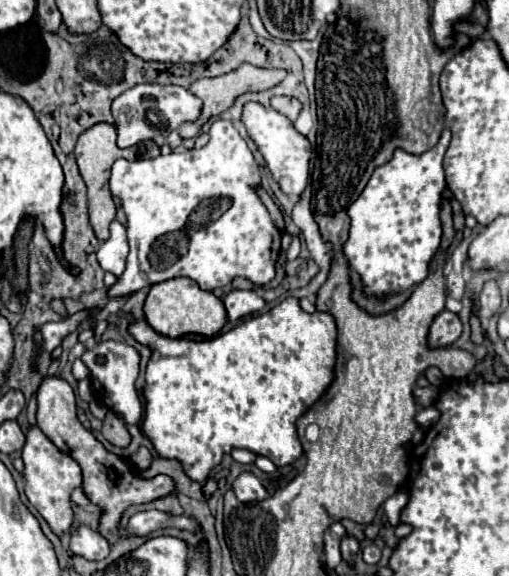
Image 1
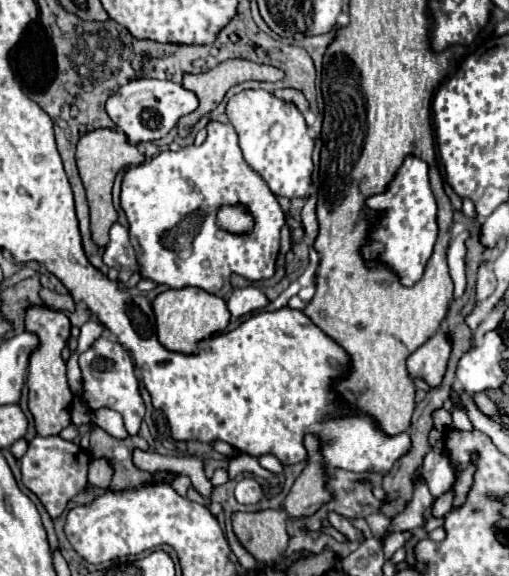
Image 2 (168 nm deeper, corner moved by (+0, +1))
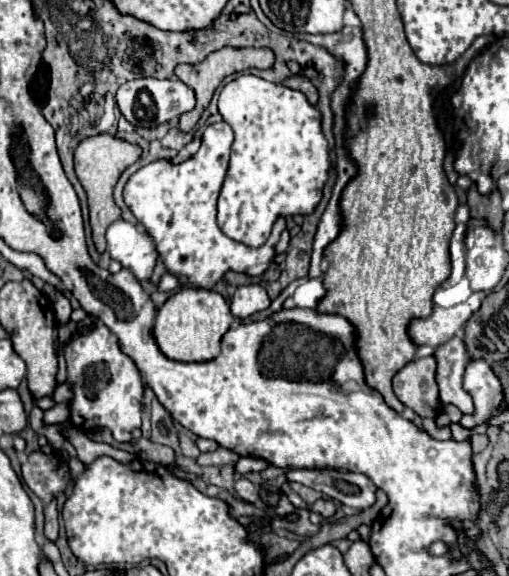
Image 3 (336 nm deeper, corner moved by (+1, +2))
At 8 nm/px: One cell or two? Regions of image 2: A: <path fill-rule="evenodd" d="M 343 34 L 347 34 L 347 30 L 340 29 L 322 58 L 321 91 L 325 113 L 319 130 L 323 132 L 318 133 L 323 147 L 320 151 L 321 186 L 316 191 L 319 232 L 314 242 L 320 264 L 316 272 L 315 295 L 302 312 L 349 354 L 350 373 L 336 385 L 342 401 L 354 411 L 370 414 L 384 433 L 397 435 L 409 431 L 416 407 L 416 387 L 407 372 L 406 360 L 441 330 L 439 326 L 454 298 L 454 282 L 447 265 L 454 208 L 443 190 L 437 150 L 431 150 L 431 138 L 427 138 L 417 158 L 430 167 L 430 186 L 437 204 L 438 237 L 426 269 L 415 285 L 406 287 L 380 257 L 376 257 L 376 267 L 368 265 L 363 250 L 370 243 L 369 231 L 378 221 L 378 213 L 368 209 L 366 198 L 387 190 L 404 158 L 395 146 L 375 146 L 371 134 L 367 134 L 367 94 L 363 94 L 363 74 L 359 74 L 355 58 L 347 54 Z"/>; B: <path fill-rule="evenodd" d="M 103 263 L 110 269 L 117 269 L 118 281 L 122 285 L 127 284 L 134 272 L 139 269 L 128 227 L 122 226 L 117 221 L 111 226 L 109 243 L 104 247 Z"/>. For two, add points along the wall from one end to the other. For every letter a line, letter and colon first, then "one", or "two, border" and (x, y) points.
A: one
B: one

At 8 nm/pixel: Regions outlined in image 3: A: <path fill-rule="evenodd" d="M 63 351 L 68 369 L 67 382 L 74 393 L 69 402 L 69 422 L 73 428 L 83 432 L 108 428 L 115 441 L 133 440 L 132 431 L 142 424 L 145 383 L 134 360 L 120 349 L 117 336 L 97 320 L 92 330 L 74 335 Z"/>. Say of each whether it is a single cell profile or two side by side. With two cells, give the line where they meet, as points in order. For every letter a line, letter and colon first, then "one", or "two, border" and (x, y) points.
A: one

